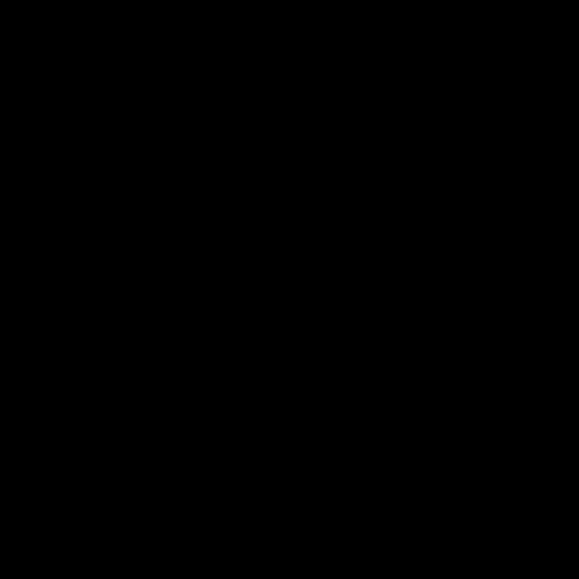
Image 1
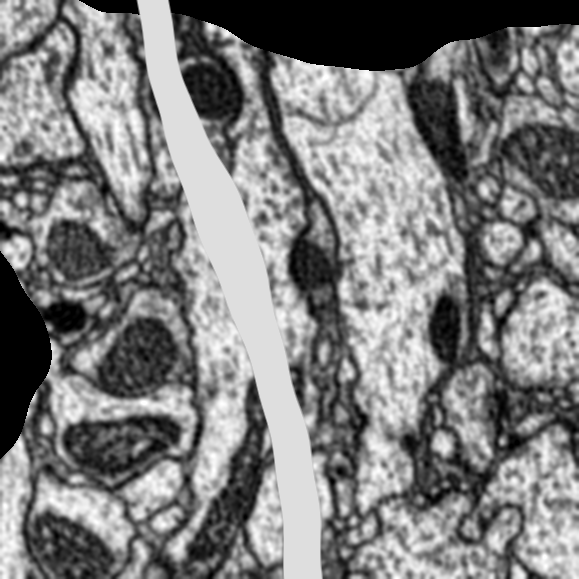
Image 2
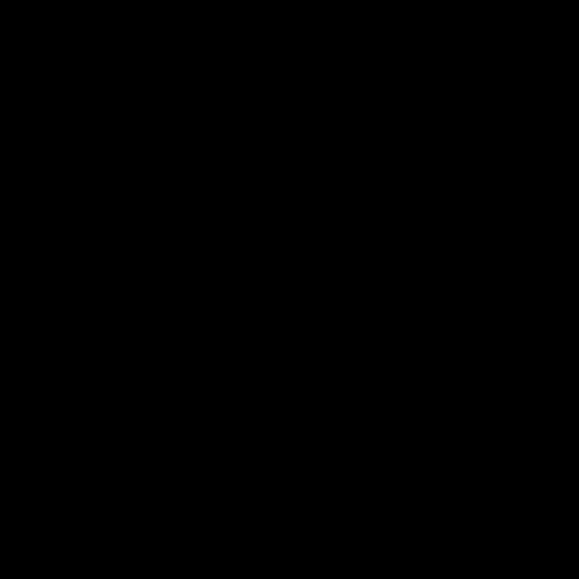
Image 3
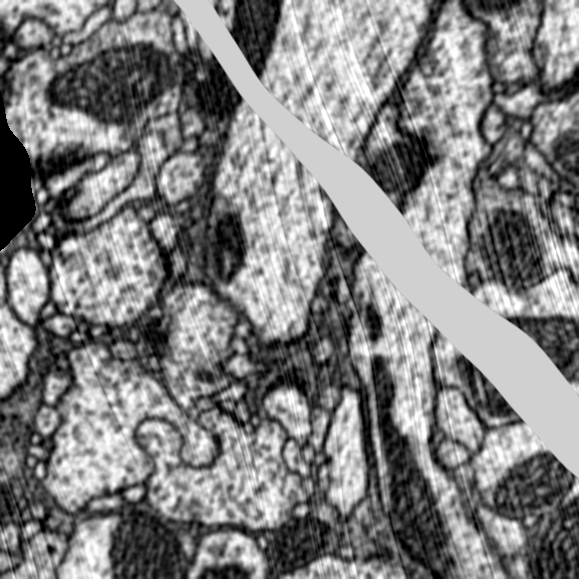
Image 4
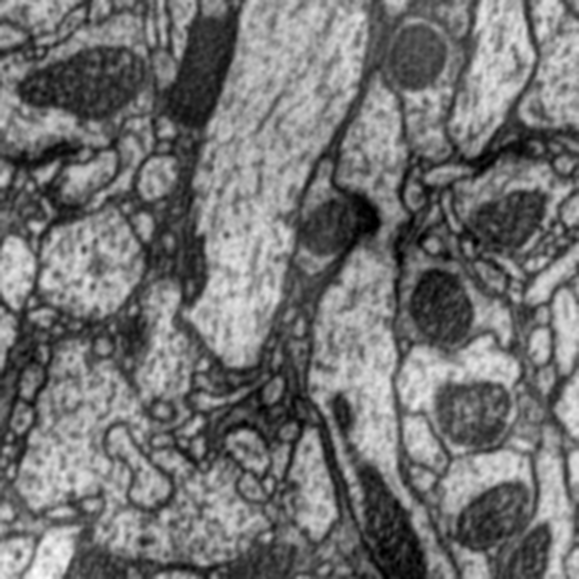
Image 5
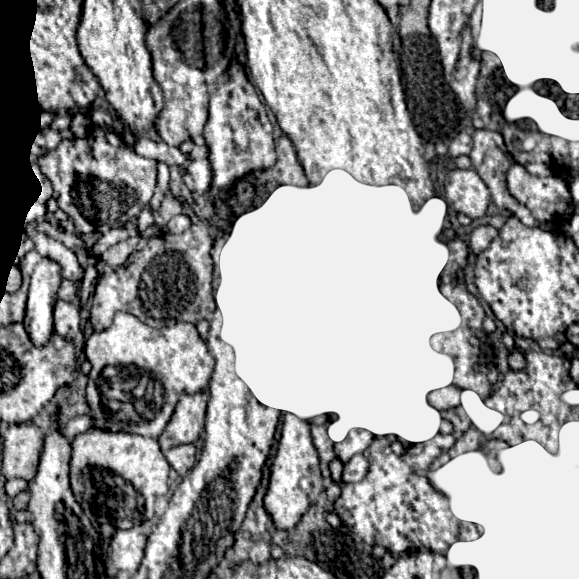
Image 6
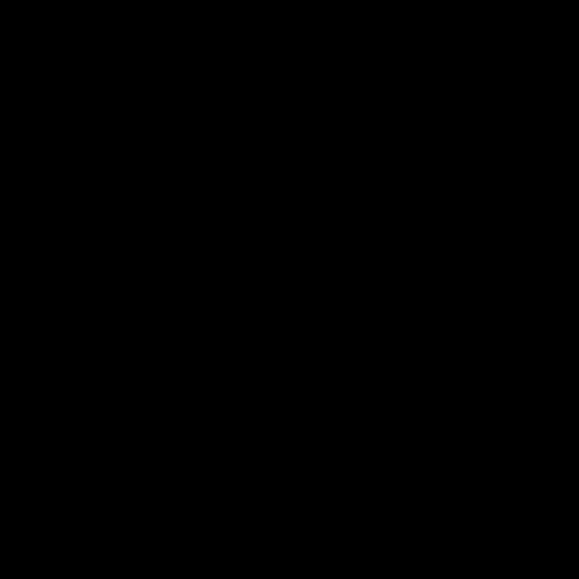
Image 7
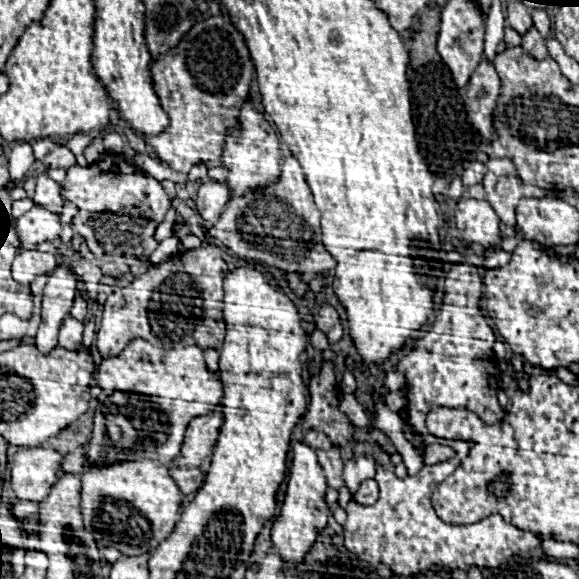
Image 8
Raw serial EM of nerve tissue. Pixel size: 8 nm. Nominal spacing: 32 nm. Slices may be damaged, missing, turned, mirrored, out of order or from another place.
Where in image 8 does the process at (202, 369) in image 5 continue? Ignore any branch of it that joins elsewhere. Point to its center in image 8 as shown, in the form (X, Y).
(394, 381)

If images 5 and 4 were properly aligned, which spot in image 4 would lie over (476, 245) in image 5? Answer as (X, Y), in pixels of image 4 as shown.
(551, 179)

